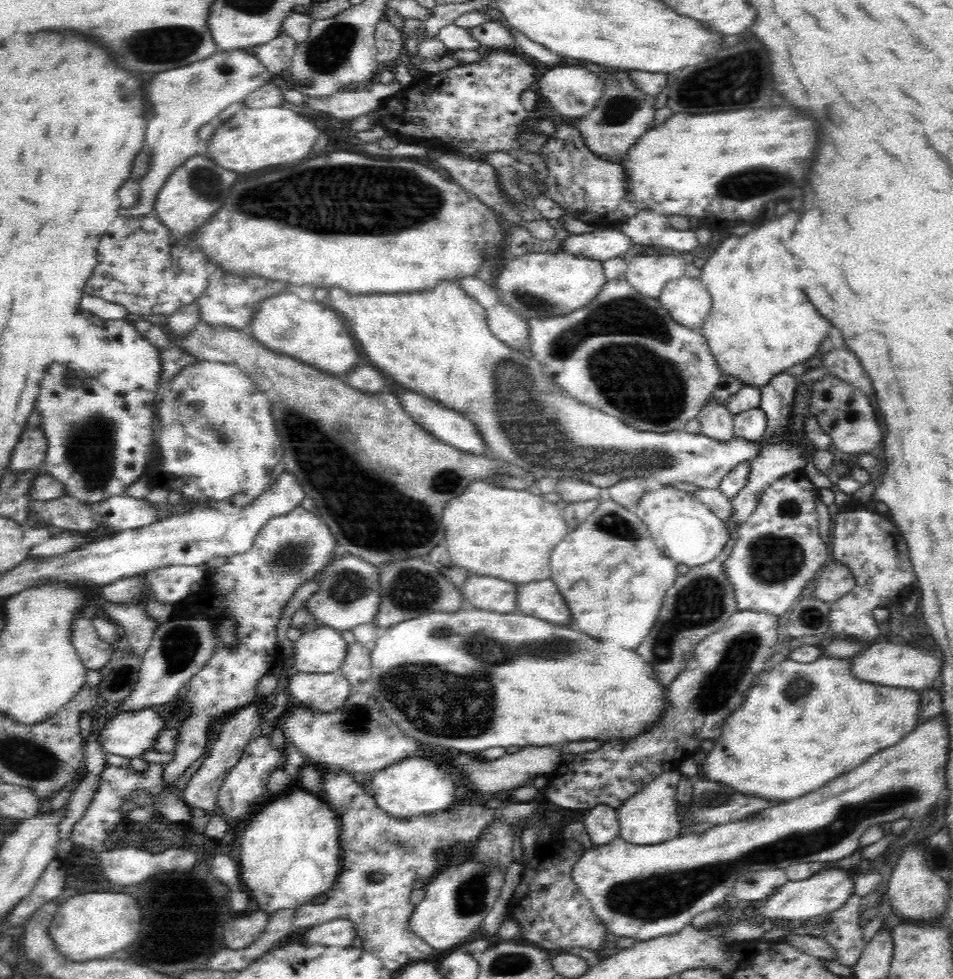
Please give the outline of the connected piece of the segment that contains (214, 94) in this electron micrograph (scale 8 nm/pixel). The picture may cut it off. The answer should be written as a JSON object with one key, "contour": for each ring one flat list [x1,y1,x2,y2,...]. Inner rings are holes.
{"contour":[[216,51,216,56,160,72,145,85,146,96,152,104,152,118,147,120,141,150,150,157,150,164,146,174,138,179,141,193,136,204,125,210,127,216,130,216,129,220,143,218,152,212,156,197,168,175,185,160,202,152,203,142,198,137,199,128,208,122,216,123,217,115,230,104,243,101,250,92,271,82,272,76,262,61,252,52,246,52,248,51]]}

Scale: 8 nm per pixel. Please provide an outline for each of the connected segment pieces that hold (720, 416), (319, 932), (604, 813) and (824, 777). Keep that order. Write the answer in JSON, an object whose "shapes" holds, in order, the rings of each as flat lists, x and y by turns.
{"shapes":[[[710,398,697,416,702,425,702,433,709,438,727,441,735,437,733,416,727,405]],[[340,918,310,927,302,942,308,944,324,944,324,946,345,947,351,944,355,937,352,921]],[[599,805,588,810,583,824,594,846,609,844,619,837,617,810,610,806]],[[821,654,818,660,812,662,798,662,790,658,778,663,773,669,764,672,756,684,746,694,744,702,740,704,734,714,728,716,728,720,724,722,722,734,713,744,713,749,708,752,701,770,706,773,706,777,710,781,716,783,724,783,732,786,734,790,742,792,742,794,750,794,750,797,766,798,766,800,790,800,790,798,798,798,804,796,820,786,824,786,826,782,838,778,844,772,854,770,856,766,860,766,866,758,870,758,872,754,880,752,882,748,894,746,896,742,900,742,907,734,910,734,918,726,917,716,920,710,920,693,911,688,889,687,882,684,874,684,872,682,864,682,854,678,851,673,851,664,849,658,826,657]]]}

